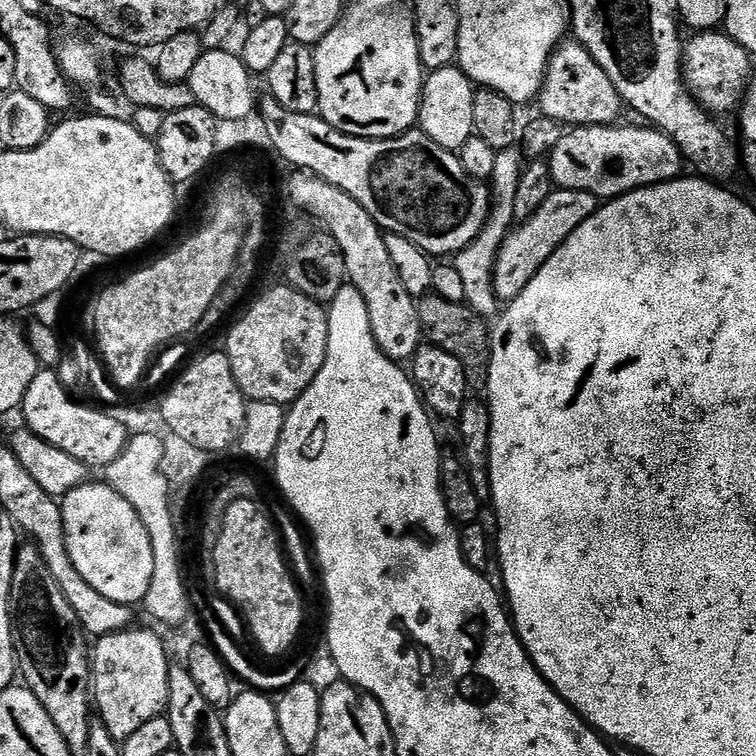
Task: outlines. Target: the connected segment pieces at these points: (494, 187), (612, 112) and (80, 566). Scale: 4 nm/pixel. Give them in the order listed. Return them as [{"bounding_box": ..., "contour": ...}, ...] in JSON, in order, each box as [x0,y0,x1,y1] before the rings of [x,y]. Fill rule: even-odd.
[{"bounding_box":[454,147,522,318],"contour":[[[519,147],[507,148],[496,153],[494,174],[490,181],[492,213],[488,216],[486,226],[478,234],[475,242],[463,248],[454,257],[454,267],[458,270],[462,283],[466,285],[464,303],[468,307],[473,308],[479,316],[485,318],[495,317],[498,312],[498,301],[496,299],[496,291],[494,290],[494,282],[492,281],[494,278],[494,266],[496,265],[498,250],[502,246],[502,242],[517,223],[514,214],[514,198],[515,191],[518,190],[521,173],[522,152]]]},{"bounding_box":[538,42,622,126],"contour":[[[579,42],[568,43],[561,43],[548,60],[544,86],[538,97],[539,115],[554,119],[563,126],[616,124],[619,121],[622,101],[614,82],[606,78],[606,70],[602,70],[598,62],[594,62],[594,58]]]},{"bounding_box":[60,482,154,605],"contour":[[[86,482],[62,497],[60,509],[70,558],[78,574],[82,574],[82,578],[86,578],[86,582],[90,582],[90,586],[94,586],[98,594],[110,598],[110,602],[139,605],[146,598],[146,590],[150,590],[150,578],[154,578],[154,546],[150,546],[150,534],[146,534],[142,518],[136,513],[134,506],[130,506],[130,502],[122,498],[122,494],[118,494],[107,482],[92,483]]]}]

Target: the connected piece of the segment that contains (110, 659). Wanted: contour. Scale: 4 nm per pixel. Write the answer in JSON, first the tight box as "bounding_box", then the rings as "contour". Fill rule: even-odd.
{"bounding_box":[90,626,170,742],"contour":[[[133,626],[99,637],[90,652],[92,695],[99,721],[112,737],[123,742],[150,718],[165,715],[170,698],[170,657],[156,632]]]}

